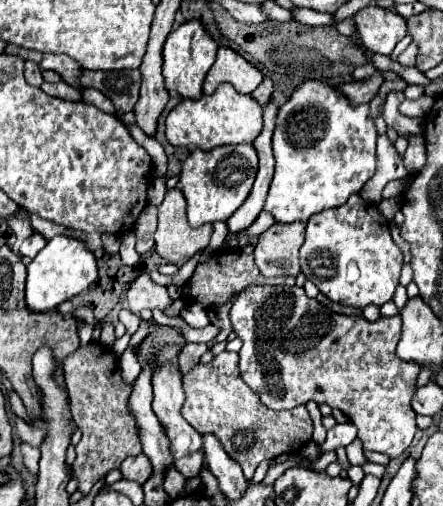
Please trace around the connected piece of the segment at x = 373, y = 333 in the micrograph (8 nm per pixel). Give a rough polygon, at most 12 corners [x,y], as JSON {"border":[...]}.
{"border":[[302,287],[233,301],[266,407],[340,409],[394,459],[418,431],[400,315],[328,313]]}

